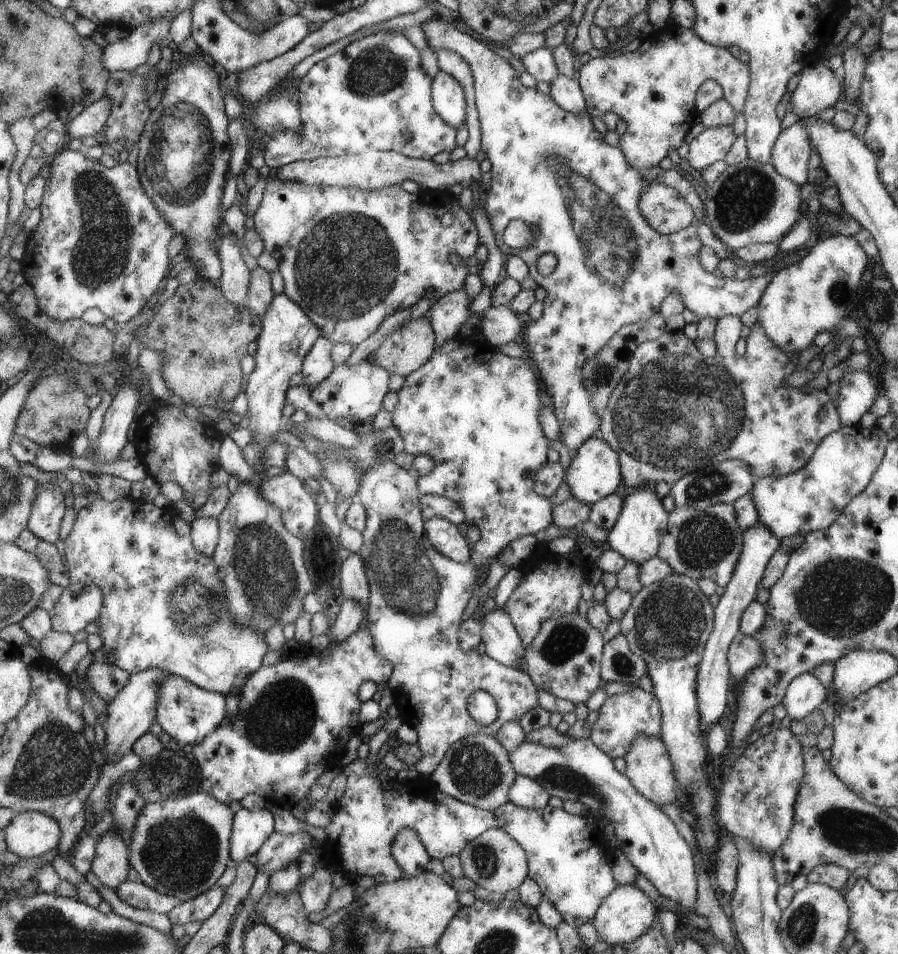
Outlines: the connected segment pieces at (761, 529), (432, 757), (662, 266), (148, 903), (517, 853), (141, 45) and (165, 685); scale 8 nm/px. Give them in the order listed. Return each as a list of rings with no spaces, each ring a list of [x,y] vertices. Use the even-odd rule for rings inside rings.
[[[757,522],[752,527],[741,532],[741,554],[735,563],[730,582],[725,584],[724,592],[718,599],[713,616],[713,630],[709,633],[705,650],[702,652],[701,664],[696,672],[696,701],[699,715],[699,728],[706,730],[721,716],[727,704],[727,690],[731,686],[728,671],[727,652],[733,637],[740,632],[740,614],[754,599],[758,588],[758,580],[762,577],[769,557],[780,545],[780,540],[771,531]]]
[[[381,461],[362,471],[356,494],[354,499],[363,505],[366,512],[365,529],[360,533],[363,543],[357,551],[364,562],[369,586],[366,629],[373,637],[375,652],[393,665],[387,686],[394,696],[400,720],[417,733],[416,743],[422,756],[414,764],[414,769],[419,776],[430,775],[441,762],[446,748],[457,740],[470,734],[493,737],[503,724],[518,721],[525,712],[535,708],[539,690],[524,669],[518,671],[499,664],[487,655],[477,656],[475,651],[465,654],[459,650],[457,631],[461,614],[473,590],[477,592],[487,573],[483,575],[470,561],[458,563],[449,560],[430,543],[424,531],[417,475],[393,461]],[[475,691],[488,692],[494,698],[497,718],[487,726],[477,724],[465,707],[466,698]]]
[[[428,19],[420,27],[431,50],[456,52],[467,62],[472,72],[480,150],[484,151],[490,162],[490,171],[481,191],[481,204],[488,216],[495,244],[499,246],[499,232],[503,232],[511,219],[522,220],[534,232],[533,244],[513,252],[527,265],[529,278],[545,290],[545,297],[540,318],[531,320],[525,326],[519,342],[529,346],[525,357],[535,360],[535,368],[539,368],[540,380],[545,384],[545,392],[551,398],[552,409],[560,426],[558,440],[572,455],[587,439],[593,438],[597,428],[601,428],[601,417],[595,412],[591,396],[583,387],[583,366],[623,326],[649,319],[657,313],[661,300],[669,292],[677,292],[684,308],[699,317],[711,317],[717,321],[727,314],[739,316],[748,308],[756,306],[775,271],[742,281],[727,277],[715,278],[700,264],[702,246],[695,236],[697,224],[706,224],[703,204],[678,169],[672,166],[664,170],[655,166],[635,170],[626,161],[622,149],[604,141],[604,135],[595,130],[591,116],[585,110],[577,114],[567,112],[555,104],[548,94],[539,94],[529,87],[523,88],[517,82],[517,71],[488,47],[485,48],[482,40],[476,41],[473,36],[457,31],[453,25],[440,19]],[[653,182],[674,188],[688,202],[694,215],[685,228],[663,235],[647,224],[639,210],[638,198],[642,188]],[[546,252],[554,254],[556,265],[553,272],[542,276],[536,272],[535,262]]]
[[[125,881],[121,883],[116,894],[120,900],[133,906],[133,908],[140,908],[143,910],[150,910],[167,914],[175,905],[179,904],[176,898],[165,898],[159,896],[159,893],[143,883],[135,881]]]
[[[487,829],[477,838],[471,839],[457,856],[463,869],[462,876],[469,878],[477,887],[492,893],[503,895],[512,891],[528,876],[529,868],[524,848],[503,829]]]
[[[168,15],[157,19],[150,25],[132,29],[131,34],[113,44],[107,44],[103,53],[103,66],[108,71],[132,71],[146,62],[153,41],[168,38],[170,22],[174,17]]]
[[[167,675],[159,684],[155,722],[179,746],[203,742],[225,718],[225,701],[221,693],[208,691],[177,675]]]

